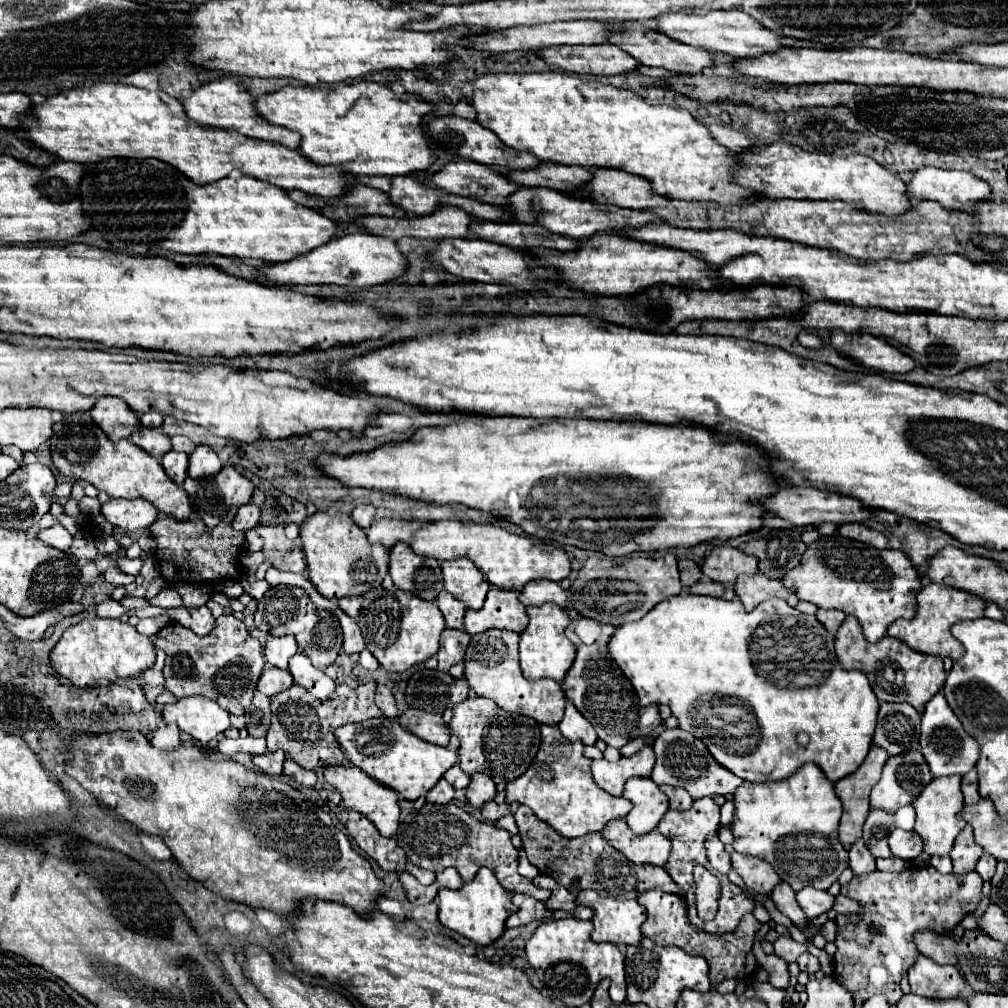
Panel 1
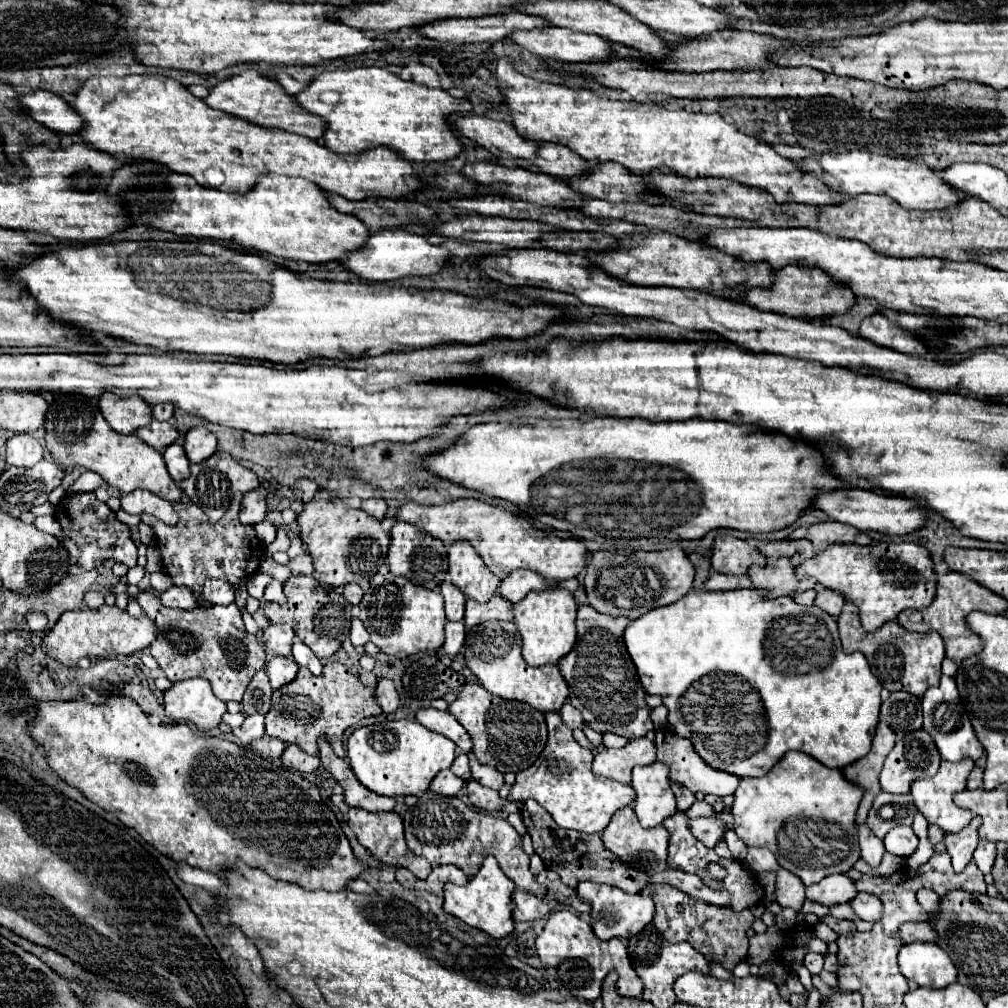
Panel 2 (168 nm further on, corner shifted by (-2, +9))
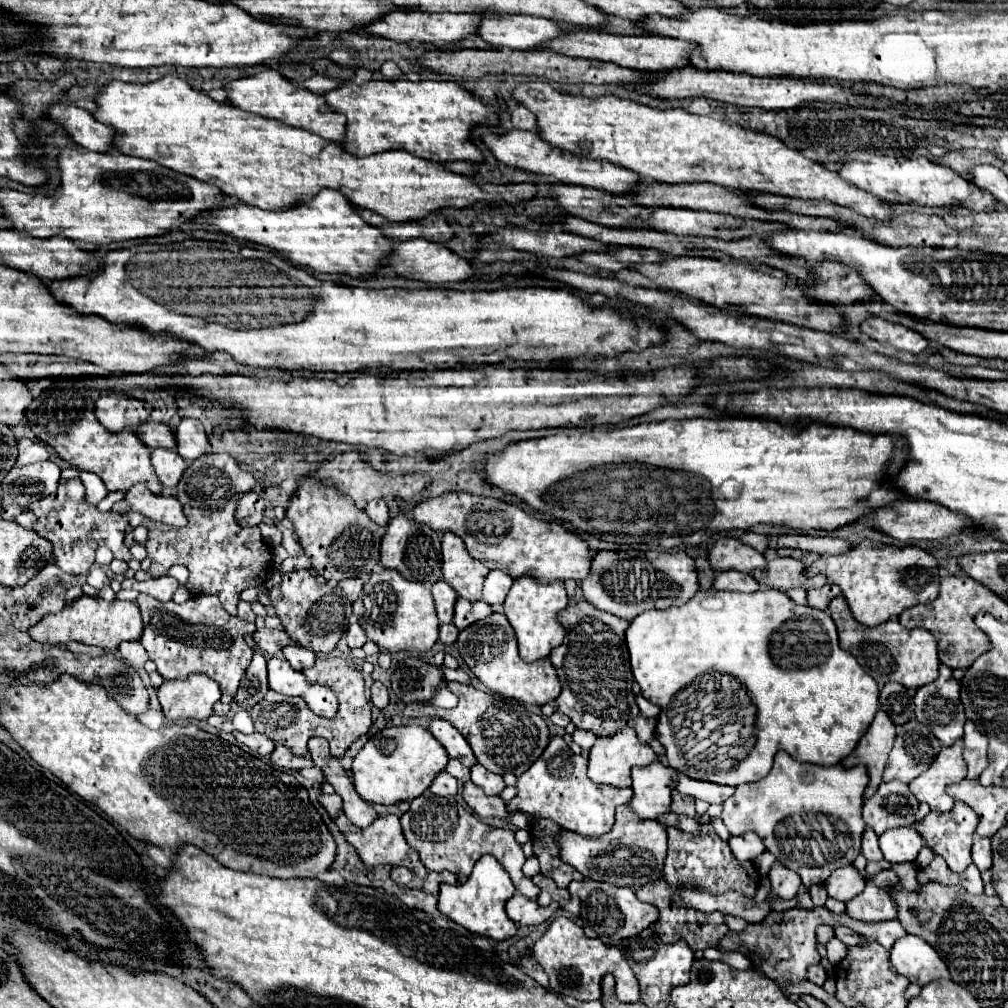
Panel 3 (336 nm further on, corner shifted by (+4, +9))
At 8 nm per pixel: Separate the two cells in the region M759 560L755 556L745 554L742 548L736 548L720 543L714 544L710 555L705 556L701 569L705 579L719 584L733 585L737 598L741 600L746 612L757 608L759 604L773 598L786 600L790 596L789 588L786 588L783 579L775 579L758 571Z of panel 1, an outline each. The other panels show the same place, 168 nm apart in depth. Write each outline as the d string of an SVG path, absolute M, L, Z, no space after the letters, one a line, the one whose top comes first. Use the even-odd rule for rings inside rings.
M716 543L710 555L703 559L701 569L705 579L734 586L741 574L759 572L758 565L758 558L745 554L742 548Z
M763 572L741 574L734 585L737 598L741 600L746 612L757 608L759 604L773 598L786 600L790 596L783 579L775 579Z

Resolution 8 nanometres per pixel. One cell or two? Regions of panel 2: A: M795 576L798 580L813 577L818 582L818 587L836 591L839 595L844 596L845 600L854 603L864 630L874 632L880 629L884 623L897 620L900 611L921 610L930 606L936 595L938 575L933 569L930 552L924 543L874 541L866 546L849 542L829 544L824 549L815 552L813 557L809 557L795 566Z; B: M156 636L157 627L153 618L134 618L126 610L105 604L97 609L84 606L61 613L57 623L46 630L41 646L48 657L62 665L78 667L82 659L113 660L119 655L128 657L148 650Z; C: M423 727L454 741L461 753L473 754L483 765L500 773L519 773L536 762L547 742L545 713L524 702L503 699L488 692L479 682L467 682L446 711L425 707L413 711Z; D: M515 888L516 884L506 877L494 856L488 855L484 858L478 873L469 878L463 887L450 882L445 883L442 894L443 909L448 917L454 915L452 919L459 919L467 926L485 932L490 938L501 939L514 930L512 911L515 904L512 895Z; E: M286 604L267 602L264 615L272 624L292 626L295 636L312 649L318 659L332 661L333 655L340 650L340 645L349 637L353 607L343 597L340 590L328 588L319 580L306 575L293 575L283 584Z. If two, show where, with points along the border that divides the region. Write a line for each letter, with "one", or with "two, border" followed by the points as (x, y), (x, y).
A: one
B: one
C: two, border (447, 709), (469, 736), (471, 740), (470, 752)
D: one
E: one

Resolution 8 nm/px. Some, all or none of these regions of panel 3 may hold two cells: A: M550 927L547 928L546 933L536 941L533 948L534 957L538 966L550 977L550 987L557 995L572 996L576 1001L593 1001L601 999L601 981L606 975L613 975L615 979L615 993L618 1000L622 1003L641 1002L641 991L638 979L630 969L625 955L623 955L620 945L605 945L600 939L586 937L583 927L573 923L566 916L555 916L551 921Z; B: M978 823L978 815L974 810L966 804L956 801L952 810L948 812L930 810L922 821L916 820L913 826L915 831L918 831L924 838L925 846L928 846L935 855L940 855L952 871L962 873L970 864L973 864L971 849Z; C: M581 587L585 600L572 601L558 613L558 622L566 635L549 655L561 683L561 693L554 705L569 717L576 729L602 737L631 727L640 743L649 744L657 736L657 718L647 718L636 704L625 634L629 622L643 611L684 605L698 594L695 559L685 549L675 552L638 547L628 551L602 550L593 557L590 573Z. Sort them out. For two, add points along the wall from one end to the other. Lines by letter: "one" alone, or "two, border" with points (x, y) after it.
A: one
B: one
C: two, border (585, 600), (604, 611), (624, 618), (628, 622)

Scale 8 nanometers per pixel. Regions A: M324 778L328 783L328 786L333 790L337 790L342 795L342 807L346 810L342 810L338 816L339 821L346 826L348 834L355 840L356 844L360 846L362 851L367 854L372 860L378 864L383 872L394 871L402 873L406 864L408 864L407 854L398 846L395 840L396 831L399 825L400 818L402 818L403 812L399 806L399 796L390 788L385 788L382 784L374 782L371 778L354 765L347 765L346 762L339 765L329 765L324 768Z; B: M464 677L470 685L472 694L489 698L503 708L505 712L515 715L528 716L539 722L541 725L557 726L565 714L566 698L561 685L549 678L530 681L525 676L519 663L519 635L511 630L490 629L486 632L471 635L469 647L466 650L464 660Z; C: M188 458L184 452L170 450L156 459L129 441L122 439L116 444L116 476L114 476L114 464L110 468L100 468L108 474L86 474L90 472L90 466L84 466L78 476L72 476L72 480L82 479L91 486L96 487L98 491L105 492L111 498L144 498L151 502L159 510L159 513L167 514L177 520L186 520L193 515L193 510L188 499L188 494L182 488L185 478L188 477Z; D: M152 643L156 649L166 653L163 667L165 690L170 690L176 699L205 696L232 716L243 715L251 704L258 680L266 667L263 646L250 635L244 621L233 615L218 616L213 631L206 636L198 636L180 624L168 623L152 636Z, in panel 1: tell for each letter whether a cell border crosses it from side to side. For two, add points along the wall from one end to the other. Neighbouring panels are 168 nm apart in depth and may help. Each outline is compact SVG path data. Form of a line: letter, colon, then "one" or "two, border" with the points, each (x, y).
A: two, border (346, 809), (361, 813), (382, 835), (394, 837)
B: one
C: two, border (160, 460), (165, 474), (181, 485)
D: one

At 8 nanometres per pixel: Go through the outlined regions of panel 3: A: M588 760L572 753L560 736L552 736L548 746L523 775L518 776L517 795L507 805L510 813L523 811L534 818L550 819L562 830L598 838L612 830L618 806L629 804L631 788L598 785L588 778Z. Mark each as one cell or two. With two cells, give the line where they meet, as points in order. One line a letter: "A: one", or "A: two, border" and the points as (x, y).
A: one

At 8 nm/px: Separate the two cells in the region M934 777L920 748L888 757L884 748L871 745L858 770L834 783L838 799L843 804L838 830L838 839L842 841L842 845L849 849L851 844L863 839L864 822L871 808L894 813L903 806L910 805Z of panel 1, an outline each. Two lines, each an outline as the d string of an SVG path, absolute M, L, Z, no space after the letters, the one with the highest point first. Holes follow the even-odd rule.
M871 745L866 759L864 759L864 762L862 762L858 770L834 783L834 789L838 795L838 799L840 799L843 804L843 814L839 823L838 839L842 841L842 845L846 847L846 849L851 848L851 844L854 844L857 840L863 839L864 822L871 809L869 804L870 794L873 786L880 780L888 758L888 753L884 751L884 748Z
M920 748L891 756L872 788L870 807L894 813L910 805L934 777Z

